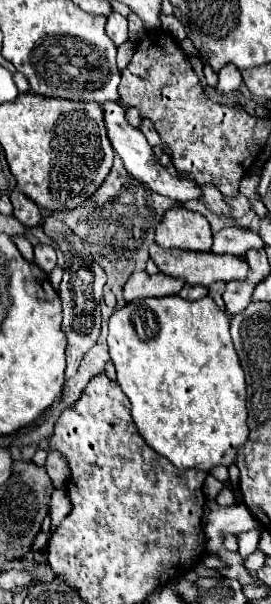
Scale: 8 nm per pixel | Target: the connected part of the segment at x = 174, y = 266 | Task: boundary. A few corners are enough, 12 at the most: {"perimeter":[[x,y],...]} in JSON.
{"perimeter":[[157,243],[149,255],[161,273],[189,285],[245,281],[245,257],[177,253]]}

